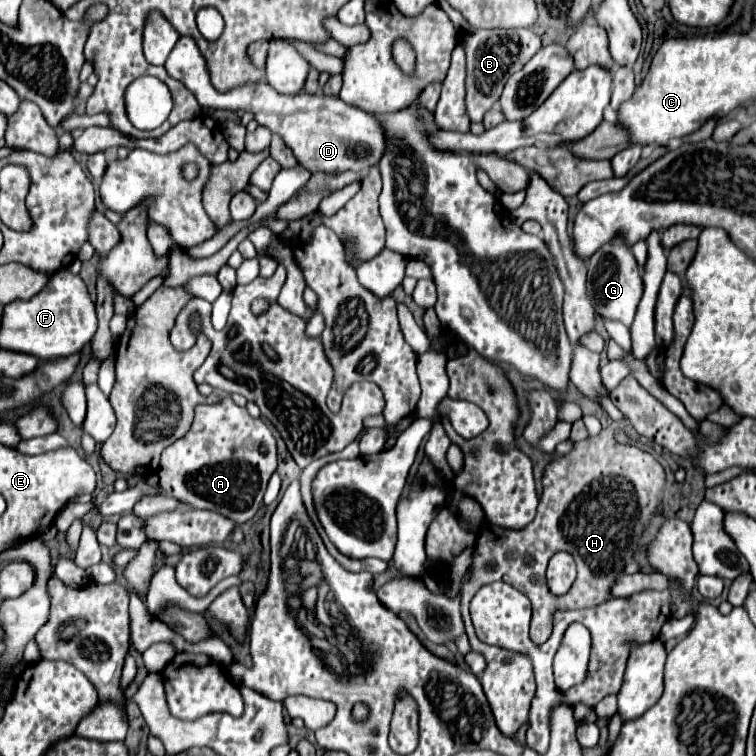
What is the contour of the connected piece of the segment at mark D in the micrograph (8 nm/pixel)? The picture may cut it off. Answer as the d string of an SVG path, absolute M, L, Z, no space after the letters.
M180 36L174 50L170 52L168 60L166 60L166 72L180 80L198 100L202 110L230 110L230 112L252 112L254 120L260 126L266 126L272 134L278 134L284 144L292 150L294 158L298 160L300 166L304 166L306 170L314 172L324 172L324 174L342 174L346 170L354 170L354 172L362 172L368 170L372 166L378 166L378 158L382 158L382 152L386 150L386 132L382 128L382 122L378 122L378 118L374 114L368 114L360 108L354 108L346 102L342 102L338 96L320 96L320 94L306 94L300 92L296 96L282 96L278 94L268 82L252 82L252 84L242 84L242 88L232 88L228 92L218 92L212 82L210 82L210 72L208 72L208 64L206 58L202 56L198 44L194 42L192 36Z

